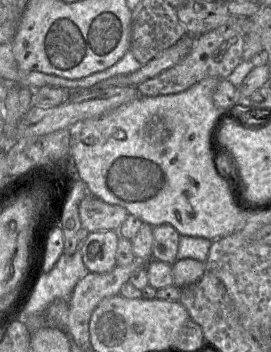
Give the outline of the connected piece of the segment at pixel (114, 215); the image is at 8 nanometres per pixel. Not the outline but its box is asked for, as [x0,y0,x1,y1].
[79,193,128,233]

